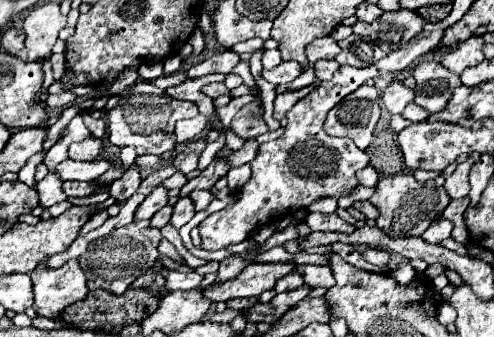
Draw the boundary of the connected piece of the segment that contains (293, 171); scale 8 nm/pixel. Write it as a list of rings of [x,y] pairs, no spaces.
[[[421,31],[415,35],[405,47],[391,51],[377,65],[357,69],[343,65],[333,75],[331,81],[319,83],[307,97],[299,99],[293,109],[287,113],[285,133],[275,139],[259,145],[255,159],[249,163],[253,169],[251,179],[237,191],[237,201],[217,213],[211,213],[205,221],[201,221],[199,231],[203,239],[203,249],[223,249],[233,243],[241,243],[247,235],[251,235],[257,227],[273,223],[273,219],[293,215],[299,209],[307,209],[313,201],[321,197],[339,199],[349,195],[359,183],[355,179],[355,171],[369,165],[369,155],[355,147],[351,139],[341,139],[327,135],[323,129],[325,115],[333,109],[345,95],[363,85],[367,79],[385,73],[385,71],[401,71],[409,67],[421,55],[433,51],[443,37],[443,31]]]

